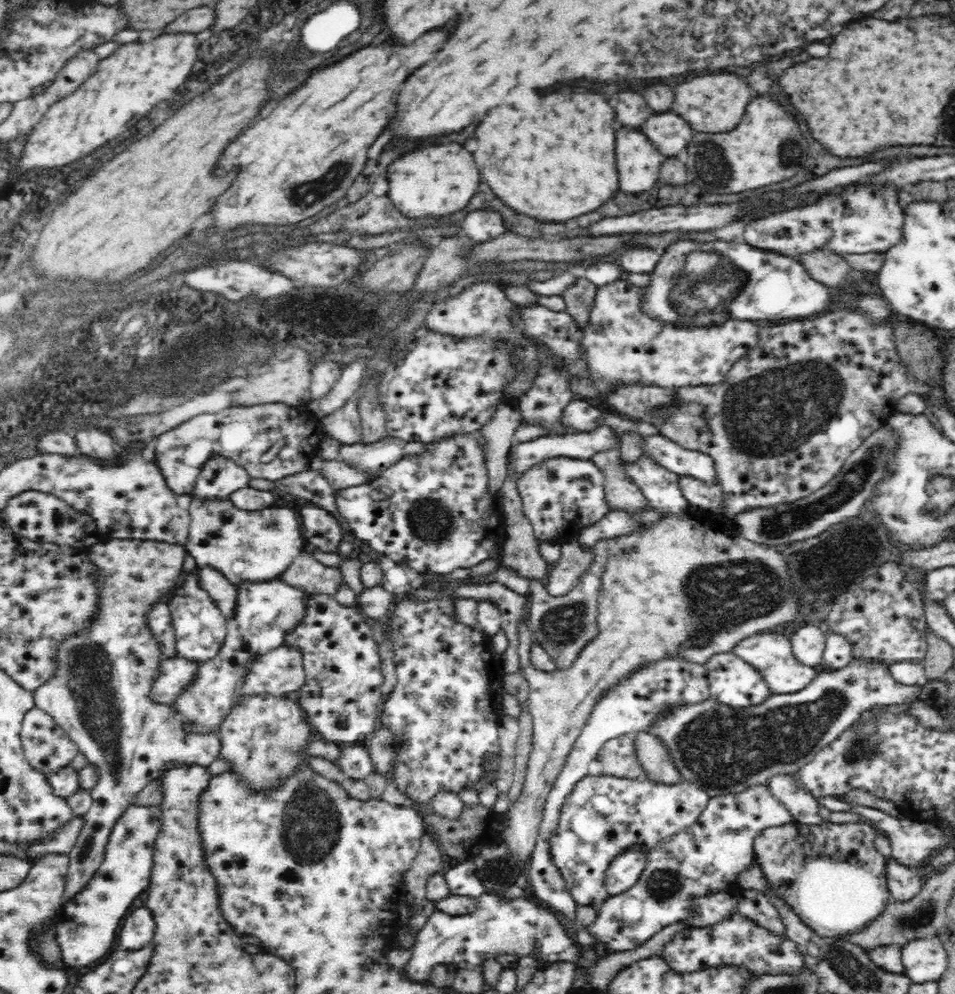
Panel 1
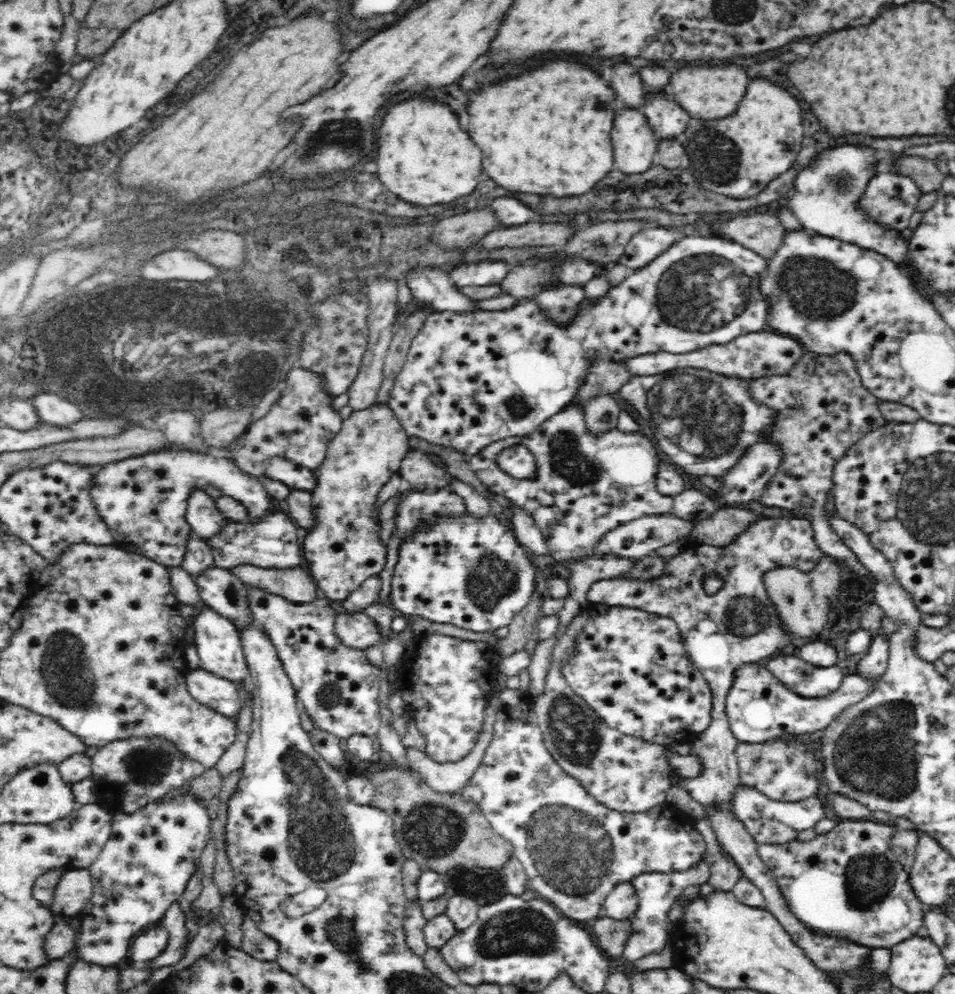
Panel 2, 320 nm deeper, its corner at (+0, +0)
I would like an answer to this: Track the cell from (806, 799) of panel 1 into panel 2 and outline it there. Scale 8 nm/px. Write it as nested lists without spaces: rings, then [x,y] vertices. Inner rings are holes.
[[[739,741],[736,747],[738,766],[740,767],[740,781],[744,787],[751,787],[772,800],[793,803],[808,796],[819,794],[819,780],[817,771],[821,764],[814,752],[814,745],[806,742],[747,743]]]

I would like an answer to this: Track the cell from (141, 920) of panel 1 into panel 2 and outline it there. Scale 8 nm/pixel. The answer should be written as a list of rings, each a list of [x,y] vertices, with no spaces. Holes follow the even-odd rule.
[[[160,923],[151,926],[148,930],[144,930],[143,933],[134,937],[134,942],[130,946],[130,958],[137,965],[142,965],[147,960],[152,960],[164,950],[168,935],[168,929],[164,928]]]

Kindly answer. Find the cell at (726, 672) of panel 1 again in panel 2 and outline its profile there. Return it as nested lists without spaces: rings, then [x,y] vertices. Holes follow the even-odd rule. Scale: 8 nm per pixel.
[[[745,662],[733,672],[732,684],[725,698],[725,713],[733,735],[747,743],[768,742],[787,732],[813,733],[826,728],[843,708],[856,704],[875,682],[867,682],[865,678],[852,674],[845,676],[840,686],[830,694],[819,697],[800,696],[786,688],[763,662]]]

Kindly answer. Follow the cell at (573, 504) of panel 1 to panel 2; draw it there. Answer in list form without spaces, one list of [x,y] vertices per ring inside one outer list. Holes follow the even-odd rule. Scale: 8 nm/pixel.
[[[567,406],[529,435],[508,437],[489,444],[480,452],[469,456],[468,463],[491,492],[512,500],[515,505],[522,507],[528,513],[536,523],[536,527],[540,528],[544,545],[550,549],[551,556],[554,560],[561,561],[592,556],[594,544],[608,530],[624,522],[649,515],[672,514],[673,496],[663,495],[657,488],[656,480],[661,463],[658,454],[652,440],[640,431],[622,432],[614,428],[600,436],[590,434],[584,424],[583,409]],[[514,445],[524,445],[535,458],[533,477],[516,478],[507,472],[496,470],[496,456]]]

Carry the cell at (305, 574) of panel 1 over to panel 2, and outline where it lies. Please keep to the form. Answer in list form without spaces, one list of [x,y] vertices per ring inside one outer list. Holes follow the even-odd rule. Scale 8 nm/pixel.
[[[305,563],[286,569],[264,569],[252,567],[251,564],[244,565],[234,568],[232,572],[252,587],[300,603],[313,601],[318,596],[319,587]]]

